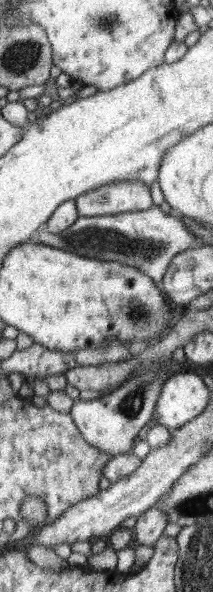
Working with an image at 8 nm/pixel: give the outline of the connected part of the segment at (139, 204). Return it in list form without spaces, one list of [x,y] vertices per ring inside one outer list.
[[[139,179],[119,180],[74,198],[79,217],[144,211],[154,206],[150,186]]]

